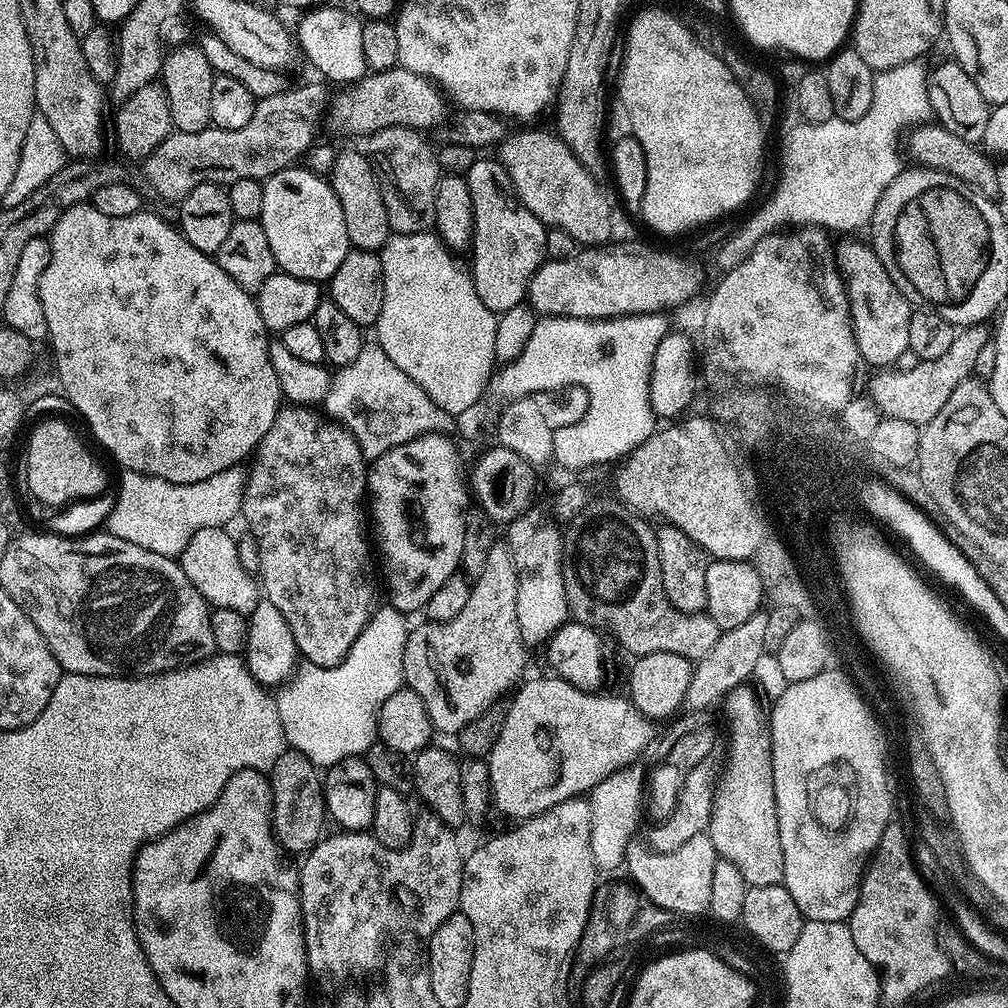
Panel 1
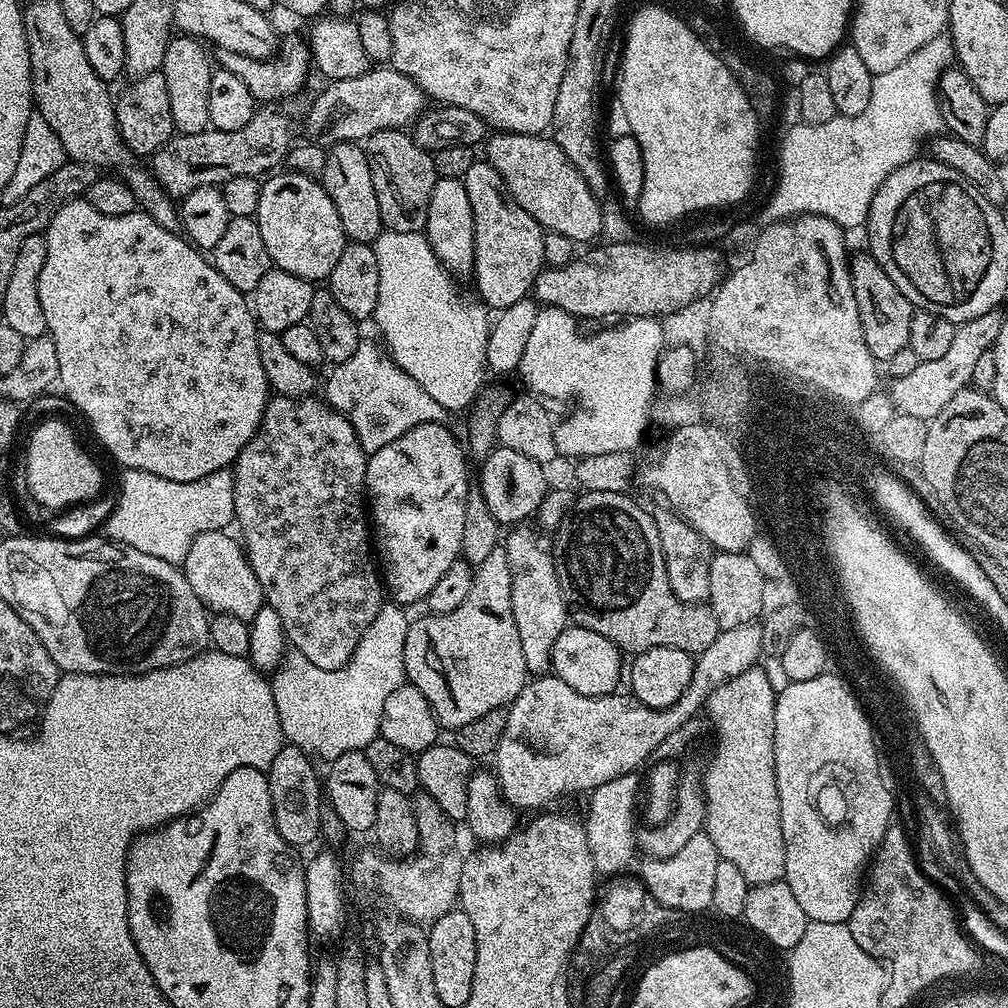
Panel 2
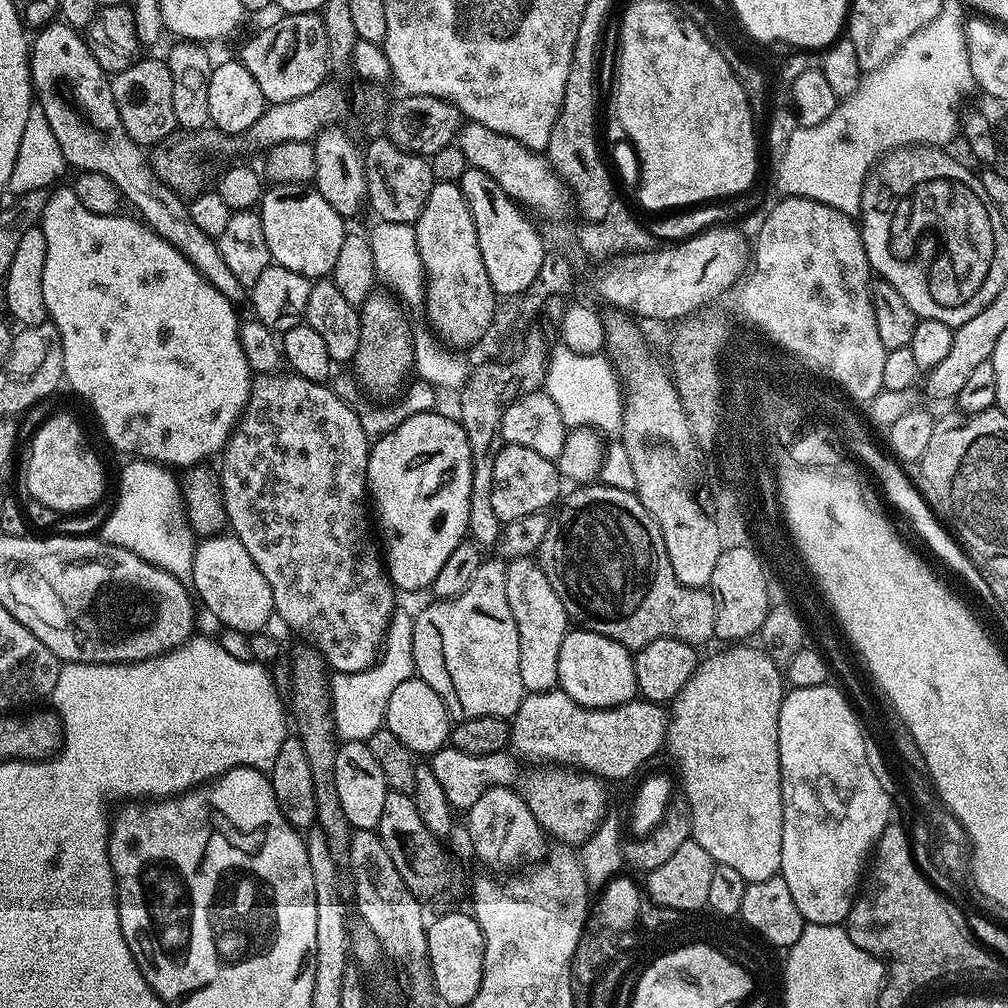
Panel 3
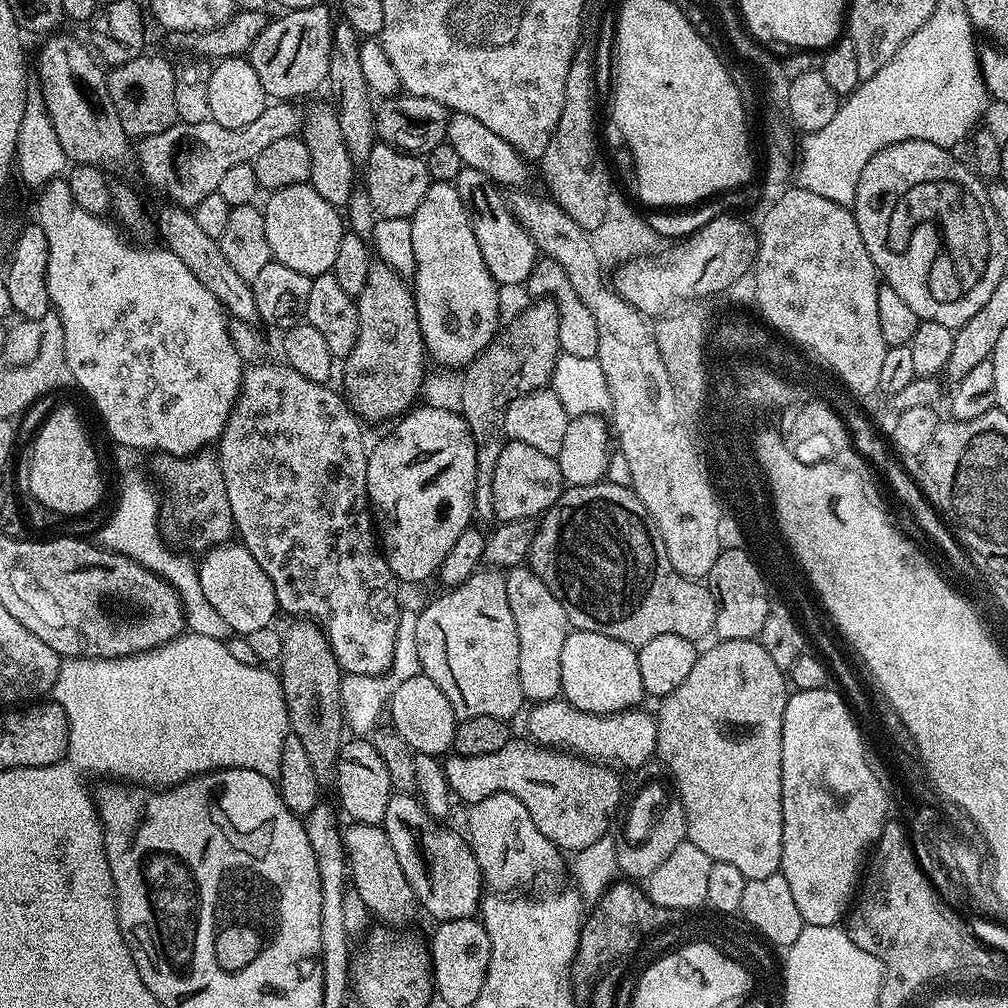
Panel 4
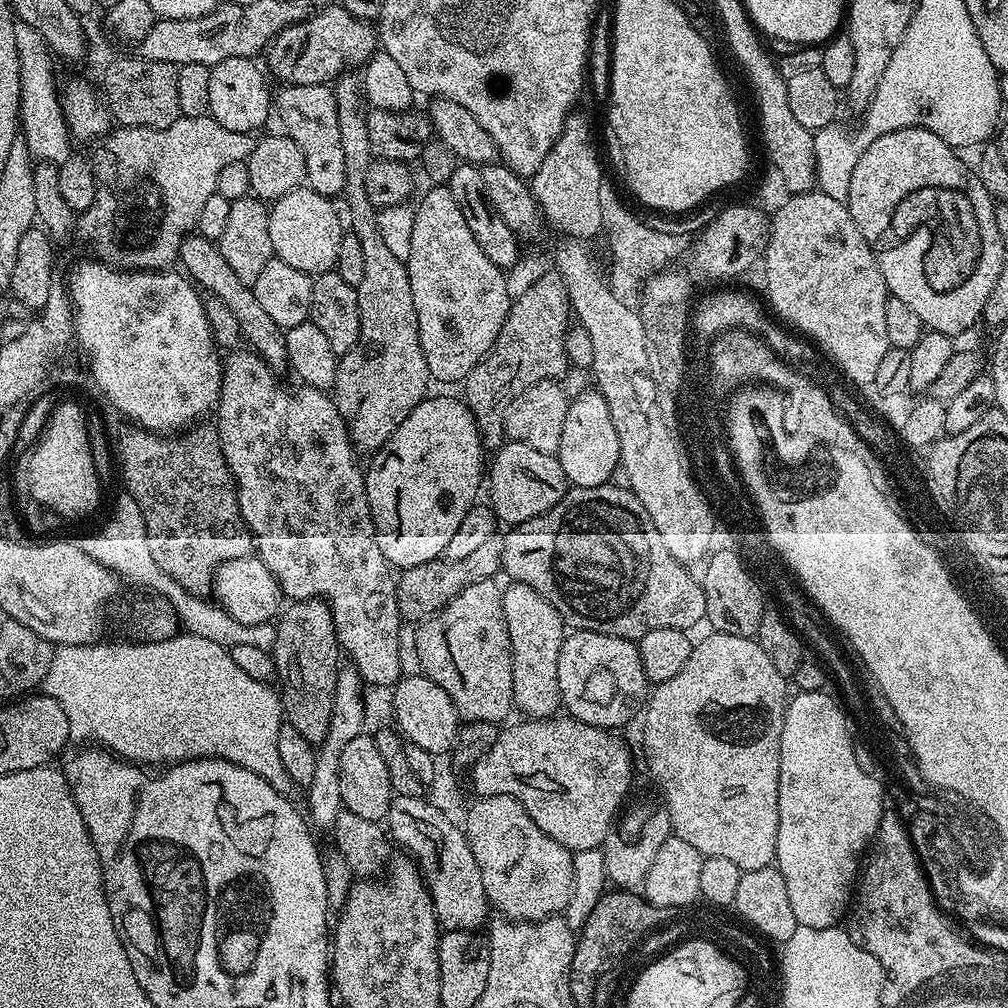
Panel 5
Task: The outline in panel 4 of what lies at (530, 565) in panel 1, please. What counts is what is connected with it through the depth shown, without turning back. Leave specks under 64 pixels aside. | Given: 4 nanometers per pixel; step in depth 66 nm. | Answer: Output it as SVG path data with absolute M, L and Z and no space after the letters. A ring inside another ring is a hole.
M528 566L507 569L504 581L510 598L510 611L514 614L514 630L518 630L518 682L522 682L522 694L528 702L555 700L561 695L562 642L566 642L570 631L564 601L550 594L546 582L542 582L542 578L538 578L538 574Z

